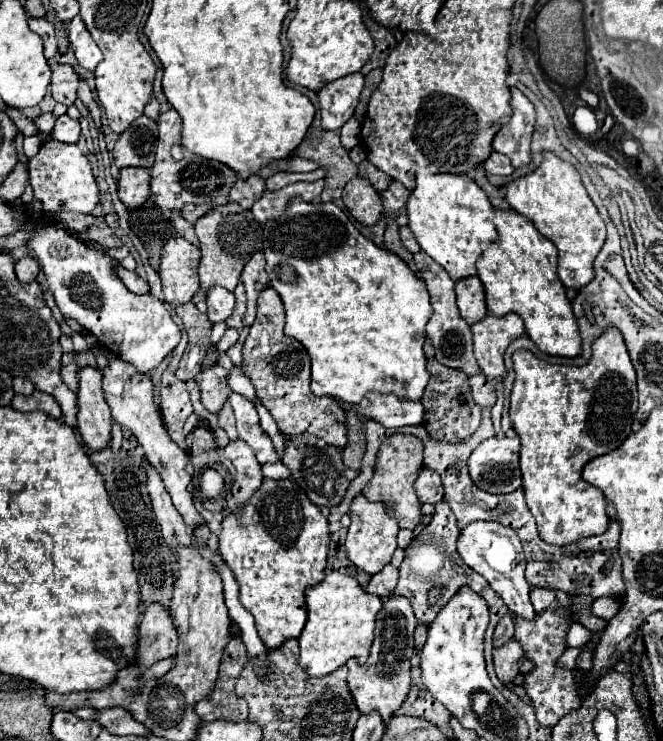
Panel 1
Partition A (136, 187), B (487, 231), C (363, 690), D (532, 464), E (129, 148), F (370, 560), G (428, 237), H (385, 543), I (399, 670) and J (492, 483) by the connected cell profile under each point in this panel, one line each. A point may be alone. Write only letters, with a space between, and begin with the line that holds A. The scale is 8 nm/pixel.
A
B G
C I
D
E
F H
J

